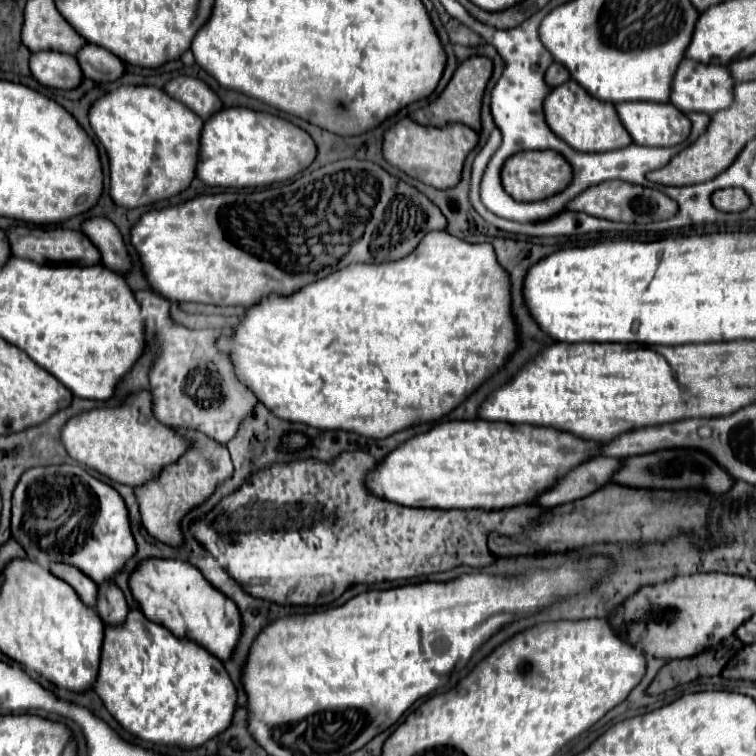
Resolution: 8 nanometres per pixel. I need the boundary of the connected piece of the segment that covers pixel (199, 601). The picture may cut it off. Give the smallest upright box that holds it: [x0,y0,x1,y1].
[128,557,242,661]

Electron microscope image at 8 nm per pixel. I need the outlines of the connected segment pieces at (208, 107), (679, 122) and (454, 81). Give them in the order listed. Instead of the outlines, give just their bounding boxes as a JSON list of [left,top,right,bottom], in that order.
[[164,77,222,121],[618,101,692,147],[410,57,492,131]]

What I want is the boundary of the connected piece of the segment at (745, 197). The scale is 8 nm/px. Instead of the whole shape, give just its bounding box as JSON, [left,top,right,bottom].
[712,187,752,211]

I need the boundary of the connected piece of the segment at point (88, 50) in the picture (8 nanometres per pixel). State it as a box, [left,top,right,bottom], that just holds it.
[76,45,124,83]

